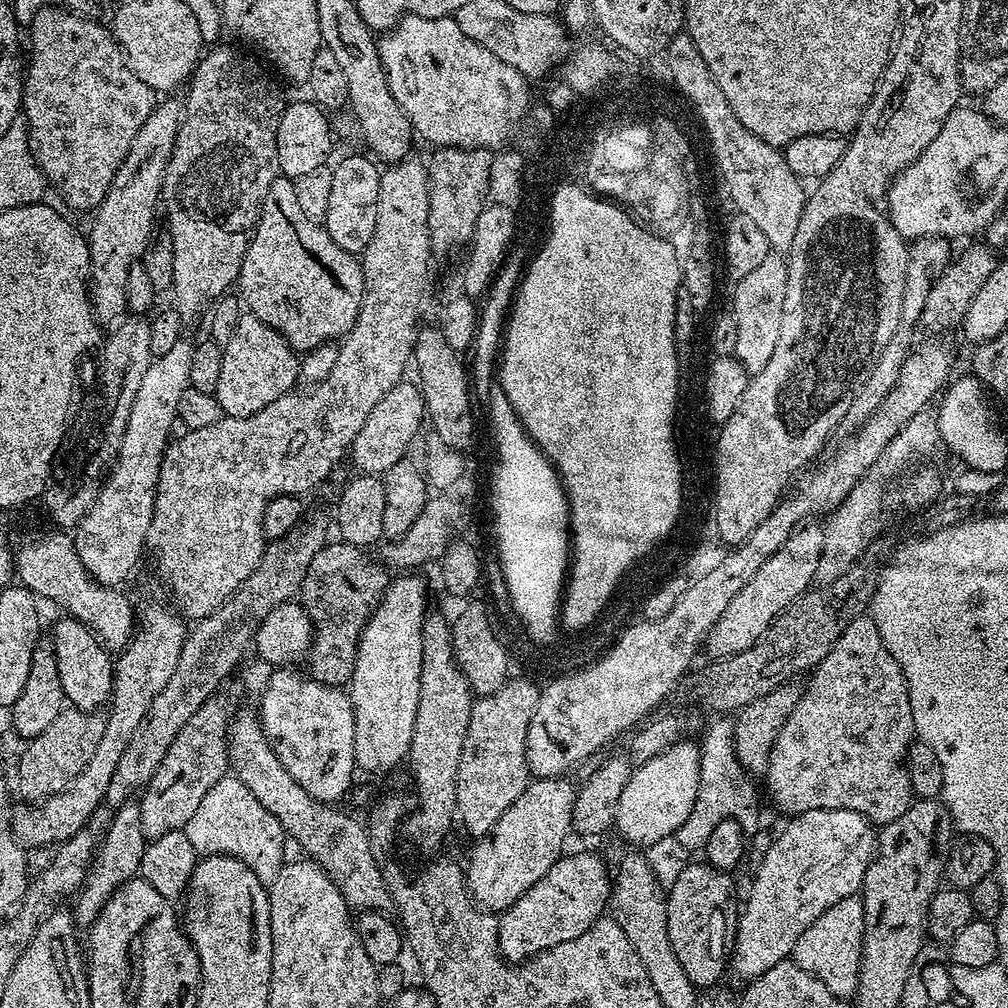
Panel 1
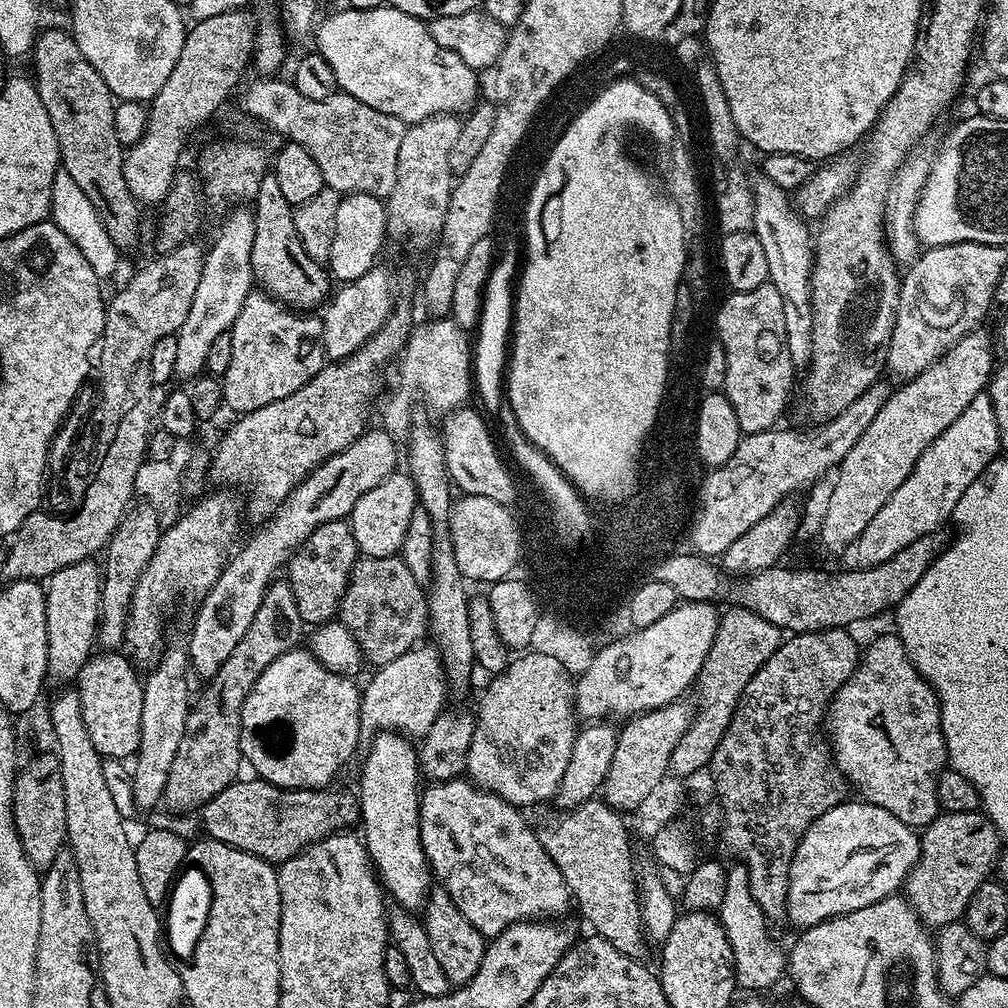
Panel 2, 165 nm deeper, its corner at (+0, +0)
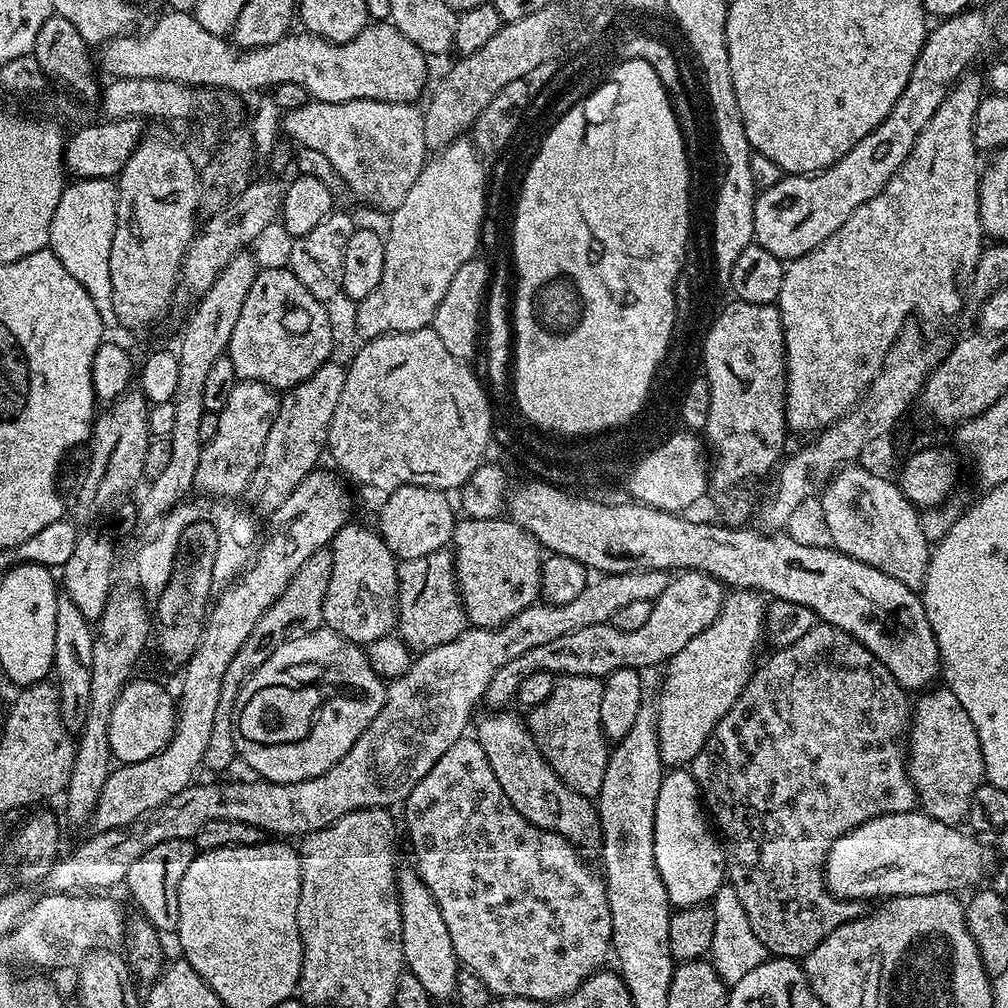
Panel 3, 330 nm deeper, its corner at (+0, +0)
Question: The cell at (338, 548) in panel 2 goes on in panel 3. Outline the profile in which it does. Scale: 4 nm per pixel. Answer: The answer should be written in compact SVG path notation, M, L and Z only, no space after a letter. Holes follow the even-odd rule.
M356 523L344 524L332 539L330 582L322 602L322 618L323 627L337 632L352 644L367 646L396 628L396 590L400 579L396 577L398 561L379 531L372 529L371 532Z

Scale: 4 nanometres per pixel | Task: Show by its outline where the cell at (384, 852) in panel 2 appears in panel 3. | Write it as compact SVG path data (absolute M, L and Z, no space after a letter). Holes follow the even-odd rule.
M415 870L401 871L397 875L396 885L402 914L404 968L412 972L418 982L422 982L426 994L430 994L433 1001L448 1000L452 995L455 997L462 970L458 965L454 942L450 942L450 930L446 930L446 918L442 918L442 910L438 910L438 902L434 902L430 890Z

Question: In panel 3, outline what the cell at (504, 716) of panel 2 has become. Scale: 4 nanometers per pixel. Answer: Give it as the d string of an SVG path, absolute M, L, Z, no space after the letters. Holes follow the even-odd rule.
M561 675L555 681L550 694L527 713L526 723L532 731L536 745L548 765L562 778L571 792L595 798L602 790L602 777L606 774L606 762L610 741L602 730L603 679L590 676Z

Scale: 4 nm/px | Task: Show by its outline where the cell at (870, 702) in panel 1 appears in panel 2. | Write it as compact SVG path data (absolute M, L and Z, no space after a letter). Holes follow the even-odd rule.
M895 634L889 636L880 636L873 642L869 648L860 657L860 663L856 665L854 674L847 682L836 691L834 698L828 704L828 711L824 718L823 727L826 729L826 740L830 745L830 756L834 761L837 772L844 777L849 785L856 787L856 792L861 801L873 804L874 806L882 806L882 810L890 810L890 814L894 814L894 818L898 818L898 822L902 822L906 826L917 830L923 830L928 827L930 822L934 822L934 818L939 816L942 809L938 802L938 778L948 764L948 751L946 750L946 742L942 734L942 722L940 721L940 703L934 694L934 690L926 682L926 678L922 678L922 674L918 674L918 670L910 662L910 658L906 654L906 650L902 646L900 637Z

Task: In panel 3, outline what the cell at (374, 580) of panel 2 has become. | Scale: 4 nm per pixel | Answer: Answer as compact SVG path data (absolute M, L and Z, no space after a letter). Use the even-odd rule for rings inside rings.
M441 550L422 558L399 561L396 577L400 579L400 586L396 590L396 628L400 639L413 653L428 652L434 646L454 642L454 638L469 627L451 551Z

